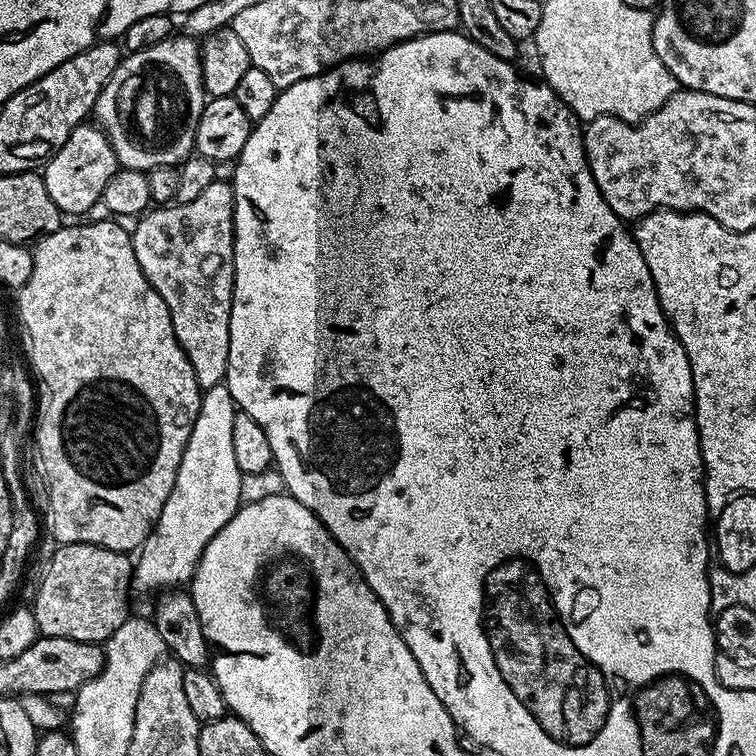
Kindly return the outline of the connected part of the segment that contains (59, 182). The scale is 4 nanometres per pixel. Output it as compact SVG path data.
M82 122L66 138L66 142L48 159L42 169L46 182L46 191L58 206L61 214L68 218L80 218L83 212L91 210L104 199L106 182L118 170L114 146L106 138L106 134L95 123Z

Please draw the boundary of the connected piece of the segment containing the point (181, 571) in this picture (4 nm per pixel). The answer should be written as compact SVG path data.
M227 383L203 389L198 418L194 418L194 426L190 430L190 438L186 442L186 450L178 466L178 478L174 478L174 490L170 490L170 498L166 498L166 506L162 506L158 522L152 527L152 533L140 545L134 560L132 586L137 593L159 593L161 590L172 590L177 586L187 585L196 573L202 550L206 550L210 538L214 538L214 534L218 534L218 530L222 530L222 526L226 526L226 522L230 522L230 518L234 518L234 514L240 508L242 474L238 470L238 462L234 459L234 418L237 411Z

